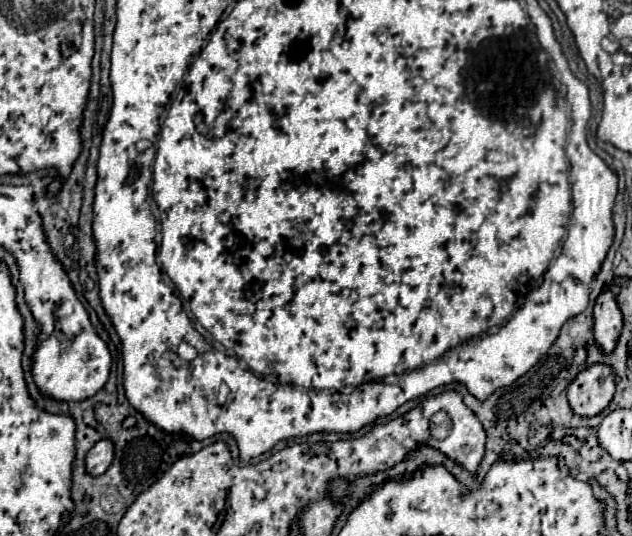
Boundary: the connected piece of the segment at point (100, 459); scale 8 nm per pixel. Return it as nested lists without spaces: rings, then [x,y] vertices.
[[[101,439],[89,449],[85,457],[85,469],[89,475],[97,477],[107,471],[111,461],[113,461],[113,443],[109,439]]]

